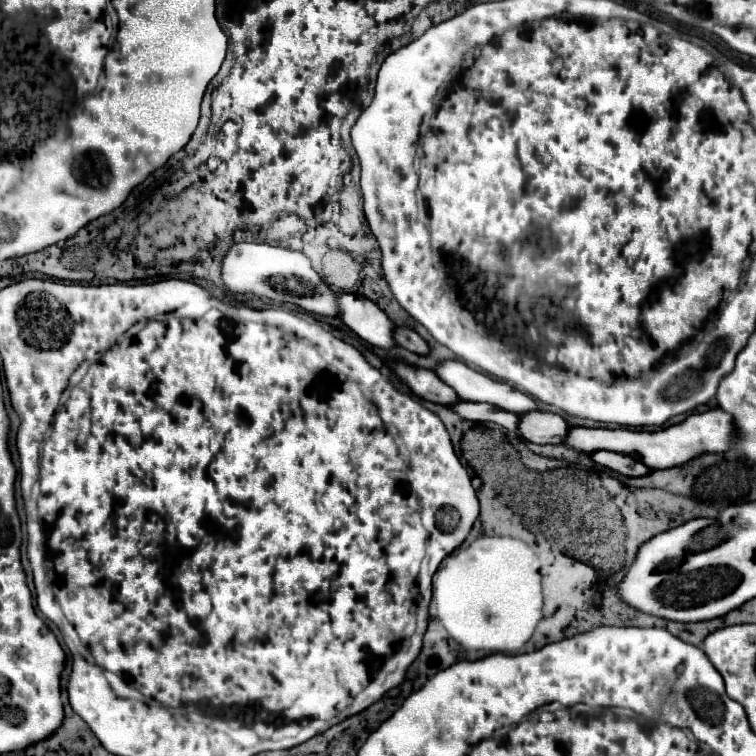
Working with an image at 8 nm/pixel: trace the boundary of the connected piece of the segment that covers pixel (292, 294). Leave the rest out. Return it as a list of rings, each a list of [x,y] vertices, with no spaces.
[[[236,242],[224,256],[220,264],[222,282],[230,294],[252,294],[278,302],[292,302],[308,312],[334,316],[336,302],[332,288],[322,282],[320,274],[312,268],[310,260],[294,250],[286,250],[270,244]]]

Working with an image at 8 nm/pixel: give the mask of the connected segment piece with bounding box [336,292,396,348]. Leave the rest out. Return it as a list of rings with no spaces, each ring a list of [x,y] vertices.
[[[336,292],[336,302],[338,302],[338,318],[362,340],[382,348],[390,348],[396,344],[390,338],[388,316],[372,300],[360,294]]]

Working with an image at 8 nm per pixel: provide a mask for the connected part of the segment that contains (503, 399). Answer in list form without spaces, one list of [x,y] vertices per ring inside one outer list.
[[[442,360],[434,368],[436,376],[446,382],[462,400],[468,402],[488,402],[502,410],[522,414],[534,410],[536,404],[524,392],[512,388],[506,382],[494,380],[478,370],[472,370],[460,360]]]

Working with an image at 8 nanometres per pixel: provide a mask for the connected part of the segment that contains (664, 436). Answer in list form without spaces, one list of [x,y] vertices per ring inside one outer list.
[[[714,408],[708,412],[692,414],[684,422],[658,430],[658,432],[638,432],[638,430],[628,430],[628,428],[614,428],[614,430],[610,428],[570,428],[562,444],[570,450],[586,452],[586,454],[592,454],[596,450],[610,450],[610,452],[618,452],[624,456],[628,454],[630,458],[638,458],[650,470],[658,470],[658,468],[680,466],[682,462],[688,462],[690,458],[702,452],[724,452],[730,448],[732,440],[734,440],[734,426],[730,426],[730,414]]]

